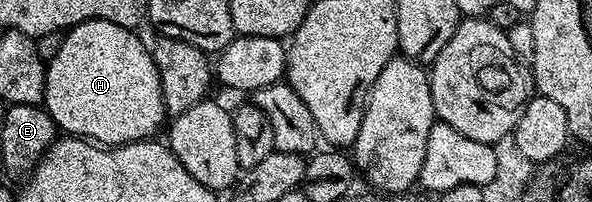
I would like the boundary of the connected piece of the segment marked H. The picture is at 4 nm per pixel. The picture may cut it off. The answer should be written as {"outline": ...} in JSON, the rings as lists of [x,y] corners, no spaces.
{"outline":[[[99,19],[77,23],[63,34],[60,53],[46,63],[44,89],[44,106],[59,132],[99,145],[121,145],[149,140],[153,136],[150,134],[161,125],[162,118],[167,118],[157,67],[147,44],[142,44],[134,34],[129,27]]]}

